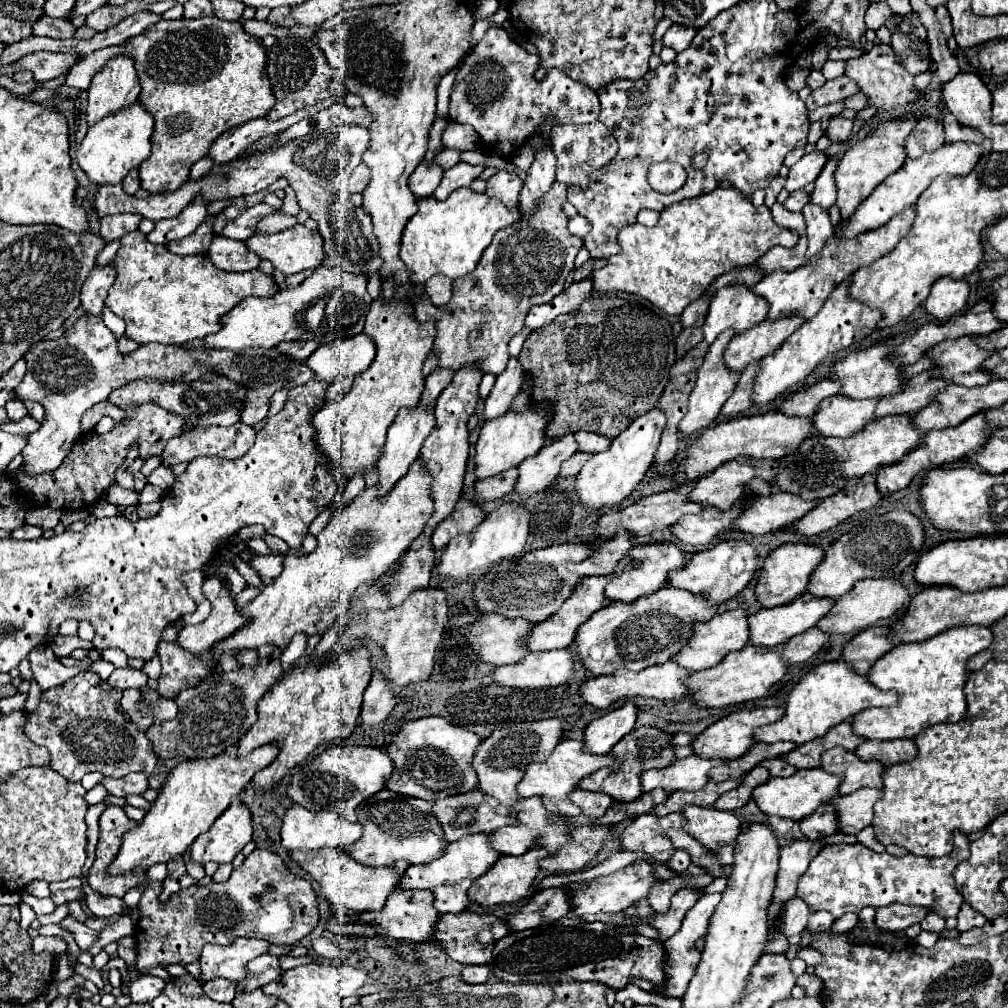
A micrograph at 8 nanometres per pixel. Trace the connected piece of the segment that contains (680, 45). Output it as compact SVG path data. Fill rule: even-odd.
M672 25L666 31L666 35L662 37L662 41L664 41L666 47L672 47L674 51L680 53L680 51L684 51L692 43L692 39L694 39L696 33L698 33L696 29L690 29L686 25Z

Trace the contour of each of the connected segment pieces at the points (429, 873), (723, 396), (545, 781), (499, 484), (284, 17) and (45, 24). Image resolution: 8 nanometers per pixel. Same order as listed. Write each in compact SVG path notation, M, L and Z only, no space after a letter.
M488 835L462 837L450 843L438 861L430 861L430 865L410 865L402 875L402 881L398 881L398 889L436 889L440 885L454 885L462 879L478 879L498 861L498 857L500 853L492 849Z
M722 333L708 349L706 357L704 357L704 363L702 367L698 369L698 381L696 381L696 387L692 389L690 393L690 401L688 401L688 413L682 417L680 425L678 425L678 431L684 433L684 435L694 435L702 429L706 429L720 413L722 405L726 403L726 399L730 397L730 393L734 391L734 385L738 383L738 377L740 373L730 373L730 369L726 369L726 365L722 365L722 357L724 357L724 349L726 345L730 343L730 339L734 337L734 333Z
M562 739L560 745L554 747L554 751L550 753L548 761L544 763L530 763L522 781L516 787L516 793L520 799L528 799L528 797L542 797L544 807L550 813L556 815L578 815L580 809L568 799L568 793L572 789L576 789L578 781L602 767L610 767L612 765L612 755L590 755L584 749L584 741L572 741L572 739Z
M512 467L496 477L480 479L476 483L476 497L478 499L498 499L510 495L510 489L514 489L514 481L518 479L518 467Z
M282 7L282 9L274 9L274 11L270 11L268 21L274 23L274 25L282 25L282 27L296 25L294 19L290 19L290 7Z
M42 17L38 25L34 25L34 35L46 35L54 39L68 39L76 35L76 27L68 19L52 19L52 17Z

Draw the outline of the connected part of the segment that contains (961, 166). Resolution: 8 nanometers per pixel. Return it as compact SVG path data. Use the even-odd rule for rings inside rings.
M944 143L936 151L922 153L922 157L918 157L918 159L906 159L902 169L898 169L896 173L886 177L886 181L882 181L882 185L878 185L878 189L874 189L874 193L866 201L862 201L862 205L854 211L850 221L846 221L842 237L858 237L864 231L886 225L904 207L916 203L918 197L922 195L922 191L932 183L934 177L938 177L942 173L946 173L946 175L966 175L974 169L974 165L978 163L980 157L982 157L982 145L970 145L970 143L946 145Z

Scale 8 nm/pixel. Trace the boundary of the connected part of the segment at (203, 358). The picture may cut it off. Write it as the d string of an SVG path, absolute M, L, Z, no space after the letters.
M80 317L60 339L42 341L32 351L22 355L26 359L26 375L16 387L20 399L38 401L46 415L42 427L26 437L22 449L26 475L50 473L58 469L74 441L80 437L80 419L92 405L104 401L114 389L150 377L156 381L200 381L206 369L230 377L230 381L246 381L250 385L250 397L246 397L246 409L242 409L242 423L256 425L268 413L268 399L280 389L294 389L314 379L306 363L294 361L278 349L244 349L242 353L230 353L220 349L206 349L202 343L194 347L182 345L140 345L134 353L120 355L114 333L104 325L102 317Z

